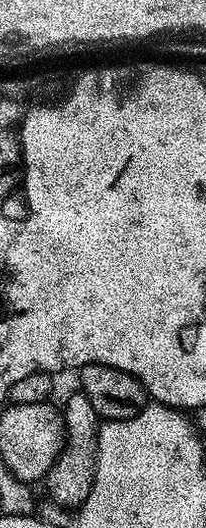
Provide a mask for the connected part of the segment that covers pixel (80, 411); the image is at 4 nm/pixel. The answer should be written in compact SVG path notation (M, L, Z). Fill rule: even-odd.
M74 393L63 406L65 421L65 441L61 445L61 452L45 474L43 486L49 490L49 495L61 507L76 509L87 501L93 488L93 474L97 468L97 428L99 420L91 401L80 393Z

